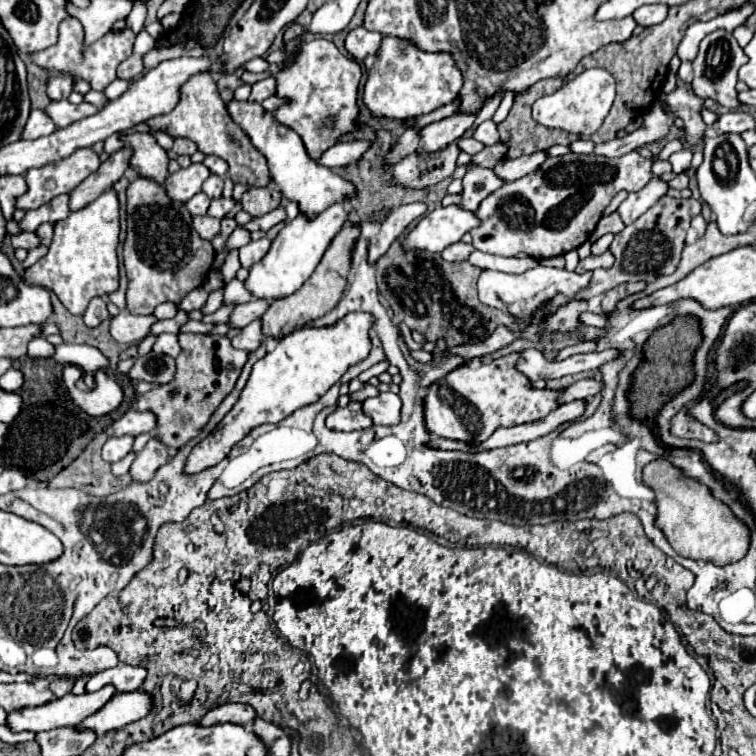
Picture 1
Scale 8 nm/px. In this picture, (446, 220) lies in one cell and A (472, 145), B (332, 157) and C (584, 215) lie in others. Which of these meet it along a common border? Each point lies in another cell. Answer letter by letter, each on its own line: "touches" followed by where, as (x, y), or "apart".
A: apart
B: apart
C: touches (479, 219)

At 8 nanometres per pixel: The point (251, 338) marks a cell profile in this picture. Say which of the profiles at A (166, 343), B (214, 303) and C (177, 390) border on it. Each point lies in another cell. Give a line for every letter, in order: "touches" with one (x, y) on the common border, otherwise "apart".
A: apart
B: apart
C: touches (238, 347)

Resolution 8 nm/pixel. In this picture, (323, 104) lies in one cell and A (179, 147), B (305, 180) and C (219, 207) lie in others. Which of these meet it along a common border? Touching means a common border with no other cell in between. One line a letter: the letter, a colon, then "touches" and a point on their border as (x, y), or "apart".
A: apart
B: touches (297, 135)
C: apart

